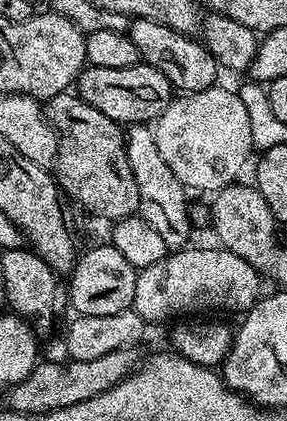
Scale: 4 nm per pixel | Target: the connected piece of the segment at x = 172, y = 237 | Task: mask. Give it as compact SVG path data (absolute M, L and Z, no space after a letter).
M131 125L125 131L127 137L127 156L129 165L133 169L133 177L139 186L138 214L143 216L153 229L157 229L158 235L165 240L169 249L180 249L188 246L187 238L193 235L188 211L188 188L184 187L177 177L173 177L173 169L165 165L161 157L161 149L157 149L154 130L147 125Z

